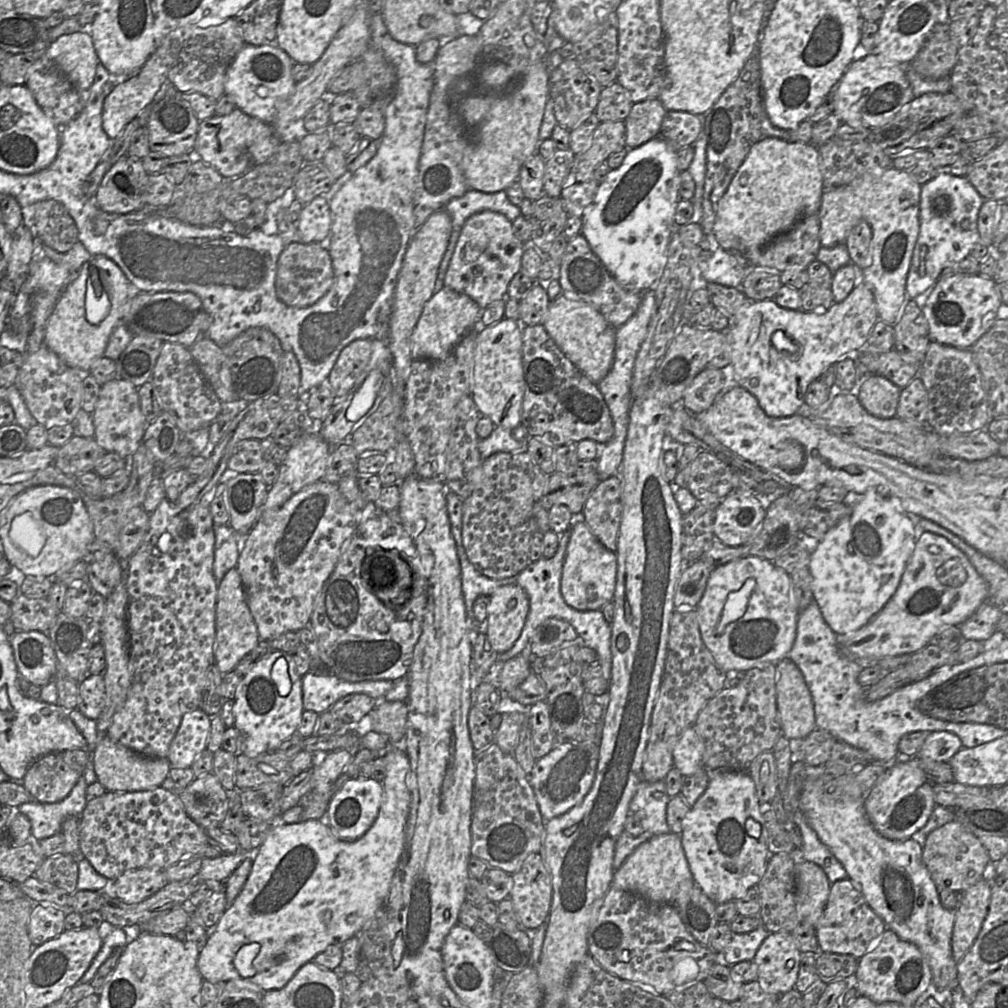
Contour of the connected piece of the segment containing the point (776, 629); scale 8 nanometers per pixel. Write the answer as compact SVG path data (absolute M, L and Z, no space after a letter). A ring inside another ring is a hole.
M746 555L714 567L695 609L703 643L716 664L724 671L747 671L760 663L777 664L783 658L789 657L796 637L800 612L792 596L791 575L773 562L758 556Z

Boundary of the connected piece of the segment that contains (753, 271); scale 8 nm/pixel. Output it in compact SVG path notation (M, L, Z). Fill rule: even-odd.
M751 267L741 289L748 300L770 300L782 286L780 271L768 267Z

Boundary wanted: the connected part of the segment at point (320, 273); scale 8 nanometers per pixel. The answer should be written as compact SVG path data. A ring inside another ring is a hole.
M292 242L285 246L278 258L276 295L287 306L303 308L313 305L328 292L333 281L332 259L324 244Z

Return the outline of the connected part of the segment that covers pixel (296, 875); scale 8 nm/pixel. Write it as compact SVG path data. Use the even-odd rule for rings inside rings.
M404 740L402 743L390 743L385 753L387 753L387 772L382 781L382 801L379 812L370 829L357 840L343 841L338 839L331 828L328 825L322 824L319 820L307 820L291 824L281 823L279 821L273 825L264 842L255 851L252 869L241 892L236 899L227 906L216 924L216 930L208 936L205 945L200 949L197 968L203 980L212 983L240 980L258 985L261 988L261 992L281 989L290 981L301 966L313 961L315 956L324 951L329 945L343 944L347 939L359 935L361 929L374 916L377 910L385 908L391 883L404 848L406 821L411 800L411 795L407 787L407 774L410 770L410 762L404 751Z

